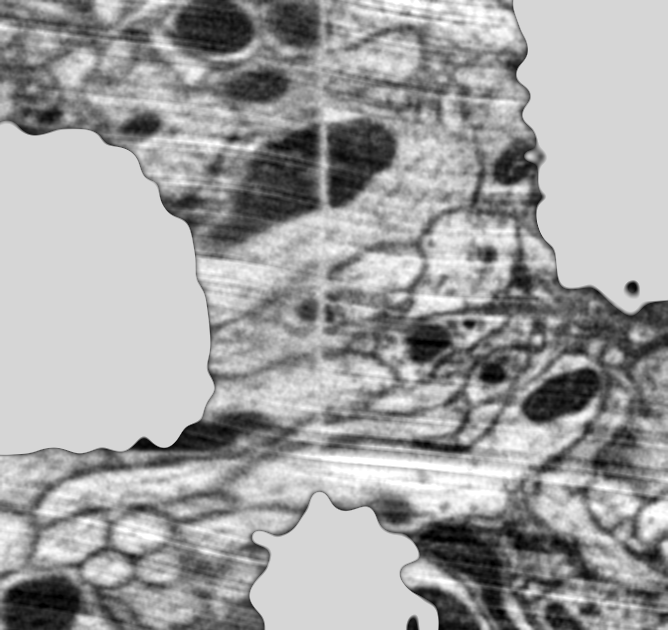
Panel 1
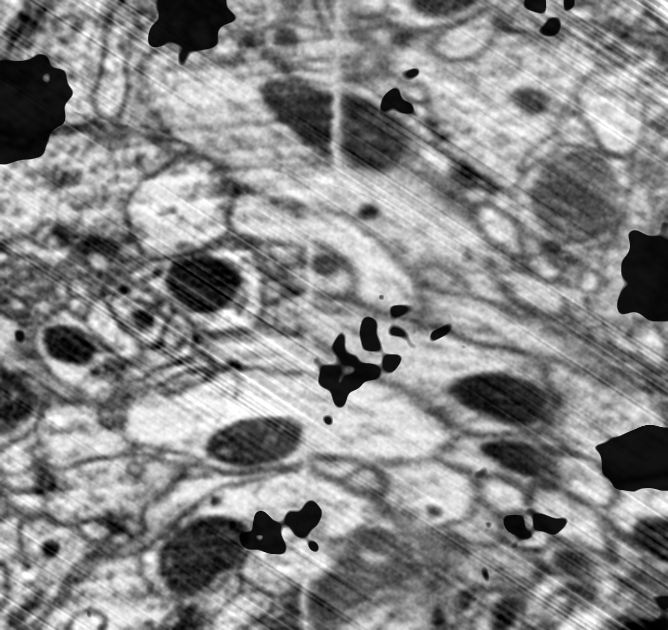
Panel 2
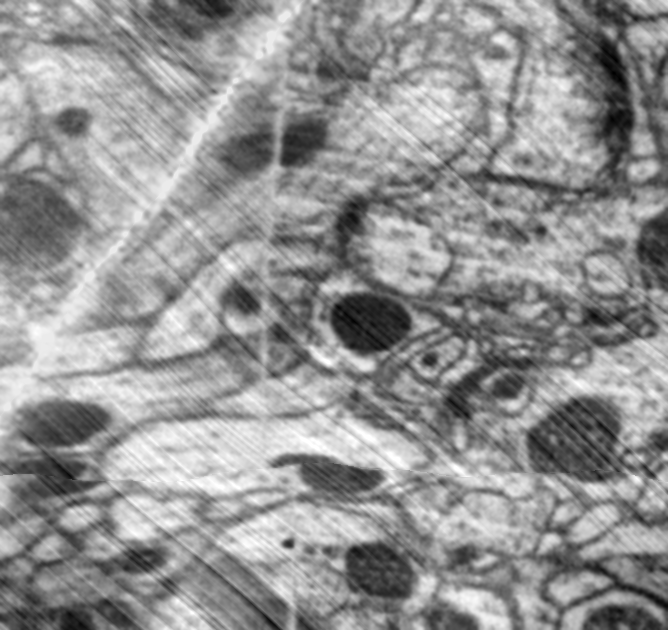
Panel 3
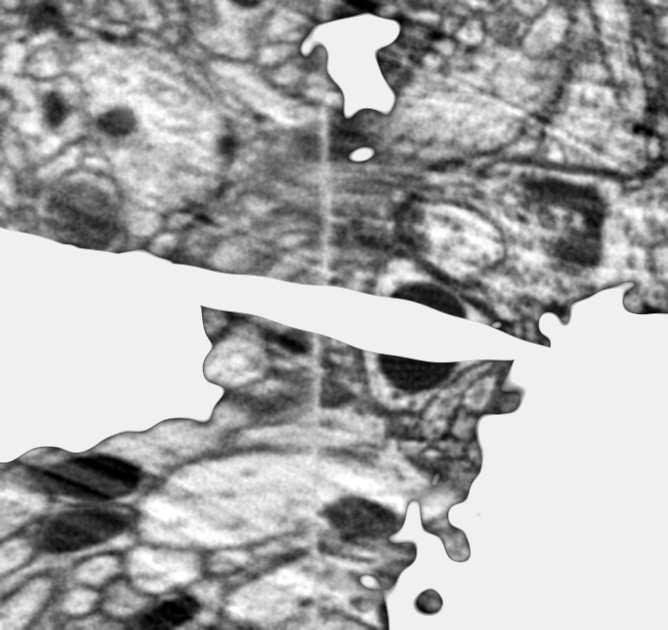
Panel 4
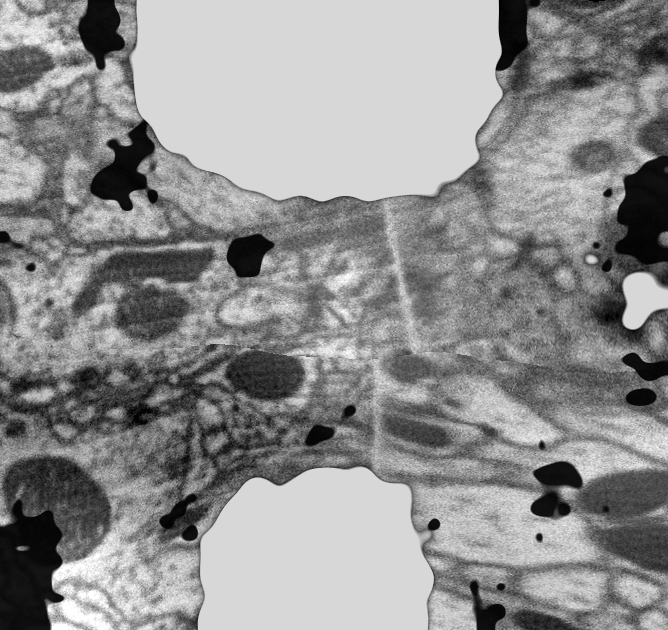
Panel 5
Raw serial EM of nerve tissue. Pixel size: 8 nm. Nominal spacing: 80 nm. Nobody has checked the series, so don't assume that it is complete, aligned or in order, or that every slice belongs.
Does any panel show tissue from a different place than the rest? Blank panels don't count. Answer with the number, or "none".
none

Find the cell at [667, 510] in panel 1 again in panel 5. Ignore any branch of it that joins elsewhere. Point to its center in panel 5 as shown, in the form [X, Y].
[67, 609]

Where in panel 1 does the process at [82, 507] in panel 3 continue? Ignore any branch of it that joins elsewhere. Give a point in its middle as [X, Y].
[138, 532]

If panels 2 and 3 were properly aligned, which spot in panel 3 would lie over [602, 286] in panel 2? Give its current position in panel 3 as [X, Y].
[6, 316]

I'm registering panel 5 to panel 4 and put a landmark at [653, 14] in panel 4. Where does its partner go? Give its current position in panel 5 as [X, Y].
[36, 118]

